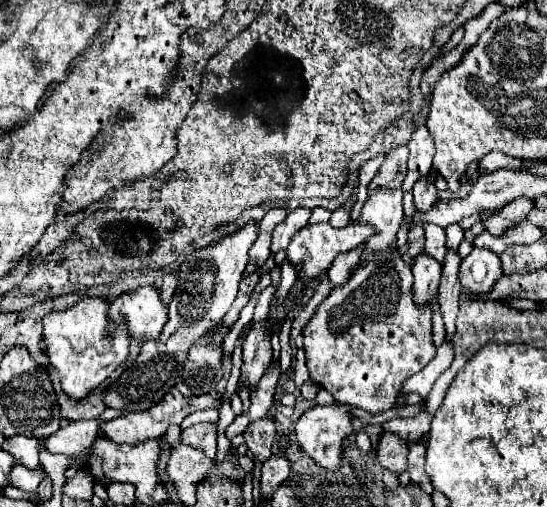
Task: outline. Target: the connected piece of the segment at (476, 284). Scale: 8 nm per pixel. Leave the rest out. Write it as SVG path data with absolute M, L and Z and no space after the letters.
M474 247L472 252L462 258L460 282L462 298L476 298L490 292L492 284L502 276L502 264L498 254L488 249Z

